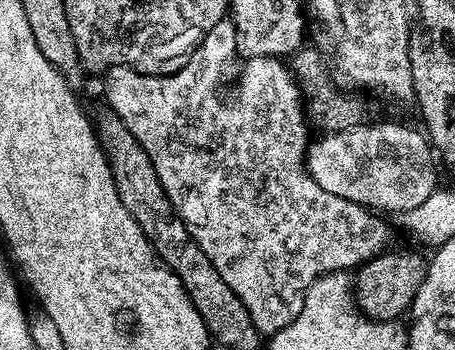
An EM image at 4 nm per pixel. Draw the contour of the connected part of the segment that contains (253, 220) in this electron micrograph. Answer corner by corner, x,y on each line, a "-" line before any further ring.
224,18
209,30
209,34
203,36
199,47
191,53
189,59
178,72
172,72
169,76
146,76
143,72
134,72
131,68
112,68
107,80
107,104
106,107
119,116
121,122
127,124
133,138
144,148
145,154
152,160
153,169
157,172
161,186
165,194
175,207
177,214
183,219
188,228
188,234
195,240
197,246
205,252
205,258
213,262
217,274
225,278
229,290
241,298
245,310
249,310
249,318
253,326
261,334
271,334
277,326
293,322
297,314
303,309
303,294
308,286
328,272
341,272
355,270
367,263
373,256
388,247
387,224
382,215
368,210
357,202
346,201
345,198
329,194
314,181
307,171
305,163
309,149
307,142
307,128
309,121
305,111
305,100
301,95
299,85
295,83
295,77
288,65
282,59
274,56
252,56
246,61
243,73
239,76
239,85
228,96
223,96
223,83
227,80
227,71
231,68
231,55
236,55
235,25
230,19

